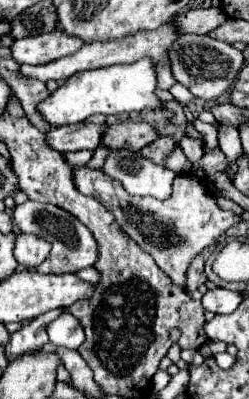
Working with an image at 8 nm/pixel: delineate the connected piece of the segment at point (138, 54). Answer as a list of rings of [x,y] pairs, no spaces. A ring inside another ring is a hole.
[[[168,20],[166,24],[162,24],[156,30],[140,30],[136,34],[130,34],[130,36],[124,36],[124,38],[116,38],[116,40],[108,40],[108,42],[94,42],[90,46],[84,46],[80,52],[76,52],[72,56],[64,56],[64,60],[54,60],[54,62],[42,64],[42,66],[20,66],[20,72],[22,72],[22,76],[32,76],[32,78],[38,78],[42,82],[66,80],[68,76],[72,76],[76,72],[82,72],[82,70],[102,68],[102,66],[112,66],[112,64],[130,64],[130,62],[136,62],[138,58],[150,56],[154,60],[154,64],[156,64],[158,88],[160,90],[170,90],[176,84],[176,80],[172,76],[172,72],[170,72],[168,52],[170,52],[172,44],[178,38],[180,38],[180,32],[176,28],[176,22]]]

